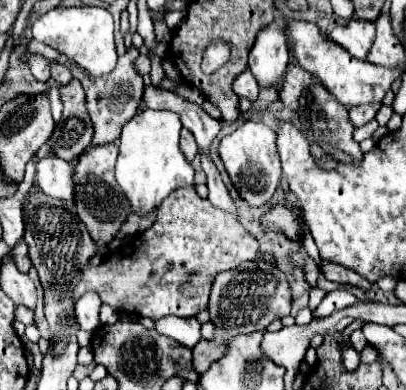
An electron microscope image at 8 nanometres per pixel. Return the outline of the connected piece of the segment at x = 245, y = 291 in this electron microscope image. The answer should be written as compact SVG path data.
M243 262L229 272L221 272L211 288L209 314L215 324L217 336L237 336L251 332L265 332L275 320L287 316L291 310L291 290L287 278L275 264L269 262Z

